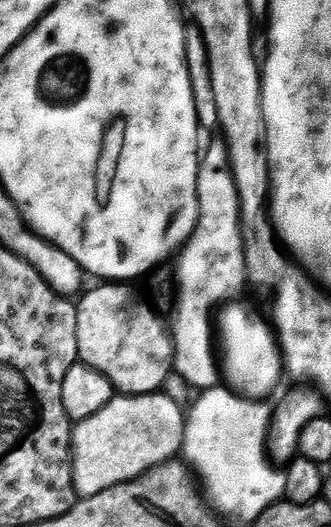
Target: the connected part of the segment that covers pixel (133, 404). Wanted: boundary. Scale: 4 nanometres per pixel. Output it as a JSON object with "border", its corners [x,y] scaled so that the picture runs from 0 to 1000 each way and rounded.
{"border":[[[508,744],[468,748],[393,748],[338,757],[308,782],[272,789],[272,797],[227,803],[218,820],[218,909],[242,945],[296,941],[296,934],[320,934],[320,926],[344,926],[372,915],[429,903],[492,877],[517,877],[547,860],[556,844],[556,810],[562,786],[508,750]]]}

